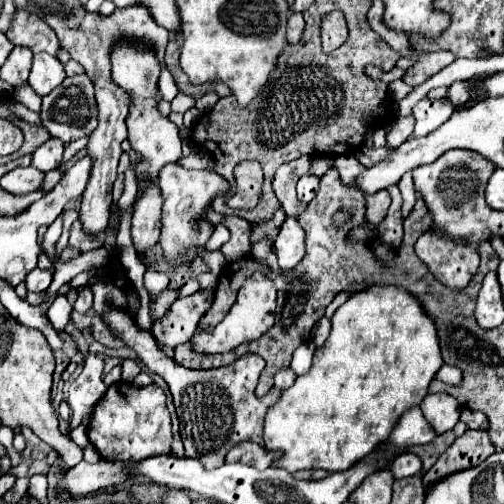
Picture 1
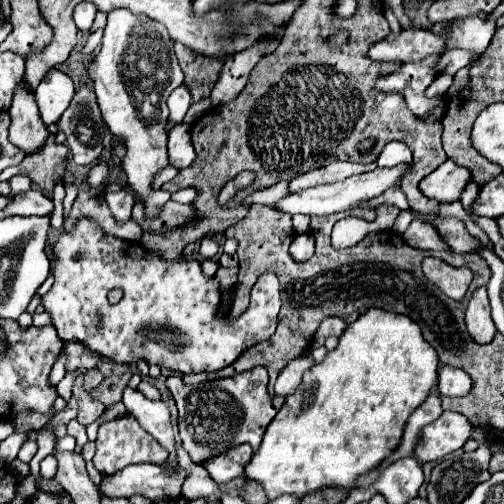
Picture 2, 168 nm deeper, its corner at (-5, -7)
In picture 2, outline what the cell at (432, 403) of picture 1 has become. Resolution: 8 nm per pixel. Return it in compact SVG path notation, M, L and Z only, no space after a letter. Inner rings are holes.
M443 412L431 426L423 430L421 444L419 448L415 448L415 456L421 464L431 460L441 460L449 452L463 448L471 432L473 426L463 414Z

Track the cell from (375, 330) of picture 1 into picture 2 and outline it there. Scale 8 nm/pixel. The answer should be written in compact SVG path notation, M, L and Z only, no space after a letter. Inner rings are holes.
M369 308L355 322L347 324L337 348L329 352L321 364L309 368L303 376L303 386L285 398L283 408L271 420L263 436L261 448L247 464L245 478L259 480L269 498L277 498L285 492L305 496L323 486L351 488L359 474L375 468L399 444L409 414L423 404L437 386L437 368L439 356L435 356L435 348L423 340L419 326L409 316Z

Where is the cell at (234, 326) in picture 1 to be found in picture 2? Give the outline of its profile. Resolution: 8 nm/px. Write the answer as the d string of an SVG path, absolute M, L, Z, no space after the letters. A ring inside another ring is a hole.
M81 220L81 222L77 224L77 228L75 228L73 234L67 234L67 232L65 232L65 234L61 236L61 240L59 240L57 244L53 244L53 252L55 252L55 260L57 260L55 272L53 272L53 274L55 274L55 282L53 282L51 290L43 296L43 306L45 306L47 312L51 312L51 316L53 316L53 326L57 328L59 338L61 338L61 340L71 340L71 342L73 342L73 340L79 340L81 344L89 346L91 350L95 350L95 352L99 352L99 354L103 354L103 356L115 358L115 362L133 364L133 362L137 362L139 358L145 358L149 364L157 364L157 366L163 366L163 368L167 368L167 370L171 370L171 372L181 372L181 374L189 374L189 372L217 372L217 370L229 366L231 362L235 362L237 356L239 356L243 350L247 350L249 346L255 346L255 344L259 344L259 342L263 342L263 340L269 340L269 338L273 336L275 328L277 328L277 314L279 314L279 308L281 308L281 290L279 290L279 280L277 280L275 274L261 274L261 276L257 278L257 282L255 282L255 286L253 286L253 292L251 292L251 304L249 304L249 308L247 308L237 320L229 322L227 318L215 318L215 312L217 312L217 306L219 306L219 282L217 282L215 278L205 278L197 260L191 260L191 258L183 258L183 256L181 256L181 258L175 260L175 262L165 262L165 260L161 260L155 252L143 250L143 246L141 246L139 242L127 242L127 240L121 240L121 238L115 238L115 236L111 236L111 234L101 232L101 228L99 228L95 222L91 222L91 220ZM115 288L123 290L123 294L125 294L117 306L113 306L113 304L107 302L107 294L109 294L111 290L115 290Z

